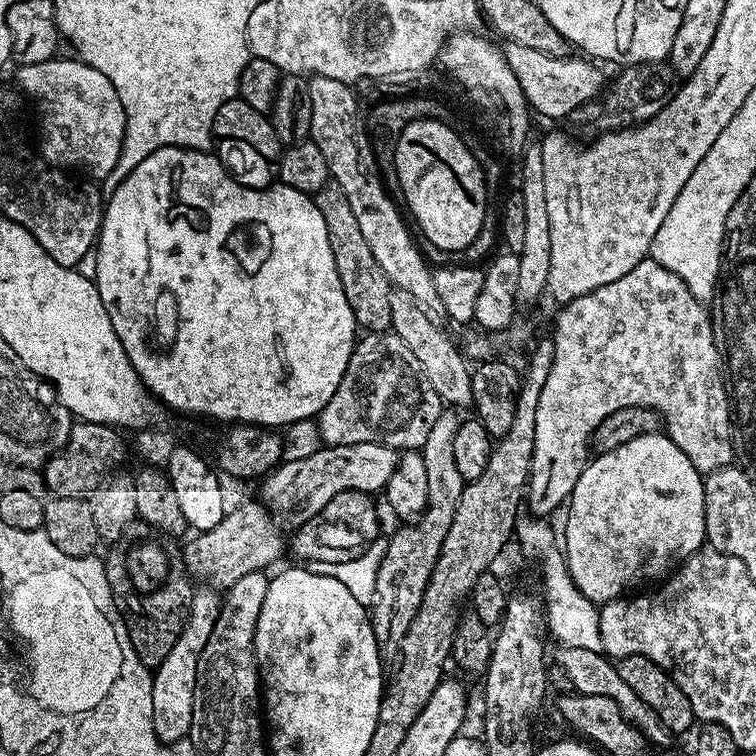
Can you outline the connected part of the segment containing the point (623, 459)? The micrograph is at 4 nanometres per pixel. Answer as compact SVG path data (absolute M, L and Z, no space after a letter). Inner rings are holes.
M655 432L634 438L626 442L626 446L618 446L618 450L601 452L595 458L589 459L588 465L582 470L578 482L574 486L570 499L567 501L568 521L564 524L564 536L562 532L562 555L568 563L568 572L573 580L573 585L586 598L590 598L593 604L603 606L611 600L621 599L625 594L631 593L639 584L648 584L651 580L660 582L665 579L677 566L684 563L689 556L700 548L705 547L706 533L704 530L704 476L678 450L678 446L666 434Z

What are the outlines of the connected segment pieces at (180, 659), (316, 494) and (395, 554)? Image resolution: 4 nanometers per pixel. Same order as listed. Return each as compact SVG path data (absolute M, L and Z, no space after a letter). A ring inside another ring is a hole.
M197 591L192 597L192 609L188 615L186 626L174 642L174 647L166 658L152 672L152 701L154 702L154 732L161 742L182 740L194 718L194 690L198 678L198 662L202 658L202 650L206 650L206 638L210 638L210 630L214 630L214 622L220 613L221 597L215 591Z
M374 442L322 446L306 458L287 459L274 468L263 479L258 496L271 513L285 516L293 520L293 525L299 526L314 518L330 498L343 492L383 493L399 464L400 455L397 449Z
M452 410L441 411L422 449L429 486L428 507L418 522L400 526L404 528L393 534L392 541L387 541L384 557L376 571L376 594L370 605L370 619L380 644L381 657L384 658L395 657L399 653L402 638L414 622L414 614L422 602L422 594L426 594L430 574L438 562L438 554L446 538L446 530L450 530L450 522L454 522L458 498L462 498L466 481L462 474L458 474L454 459L454 434L458 434L461 417L455 415L457 413Z

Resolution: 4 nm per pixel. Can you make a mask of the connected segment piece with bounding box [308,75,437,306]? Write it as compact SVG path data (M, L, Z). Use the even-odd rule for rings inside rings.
M313 75L308 80L310 90L310 130L311 139L326 154L329 177L346 190L346 198L354 210L354 218L358 218L358 227L374 258L378 258L378 266L392 281L397 289L409 291L420 305L431 306L437 303L433 269L428 268L422 253L416 249L396 204L391 200L389 189L384 187L380 175L380 167L372 153L372 143L368 140L365 117L360 116L361 101L347 84L334 78L322 78Z

